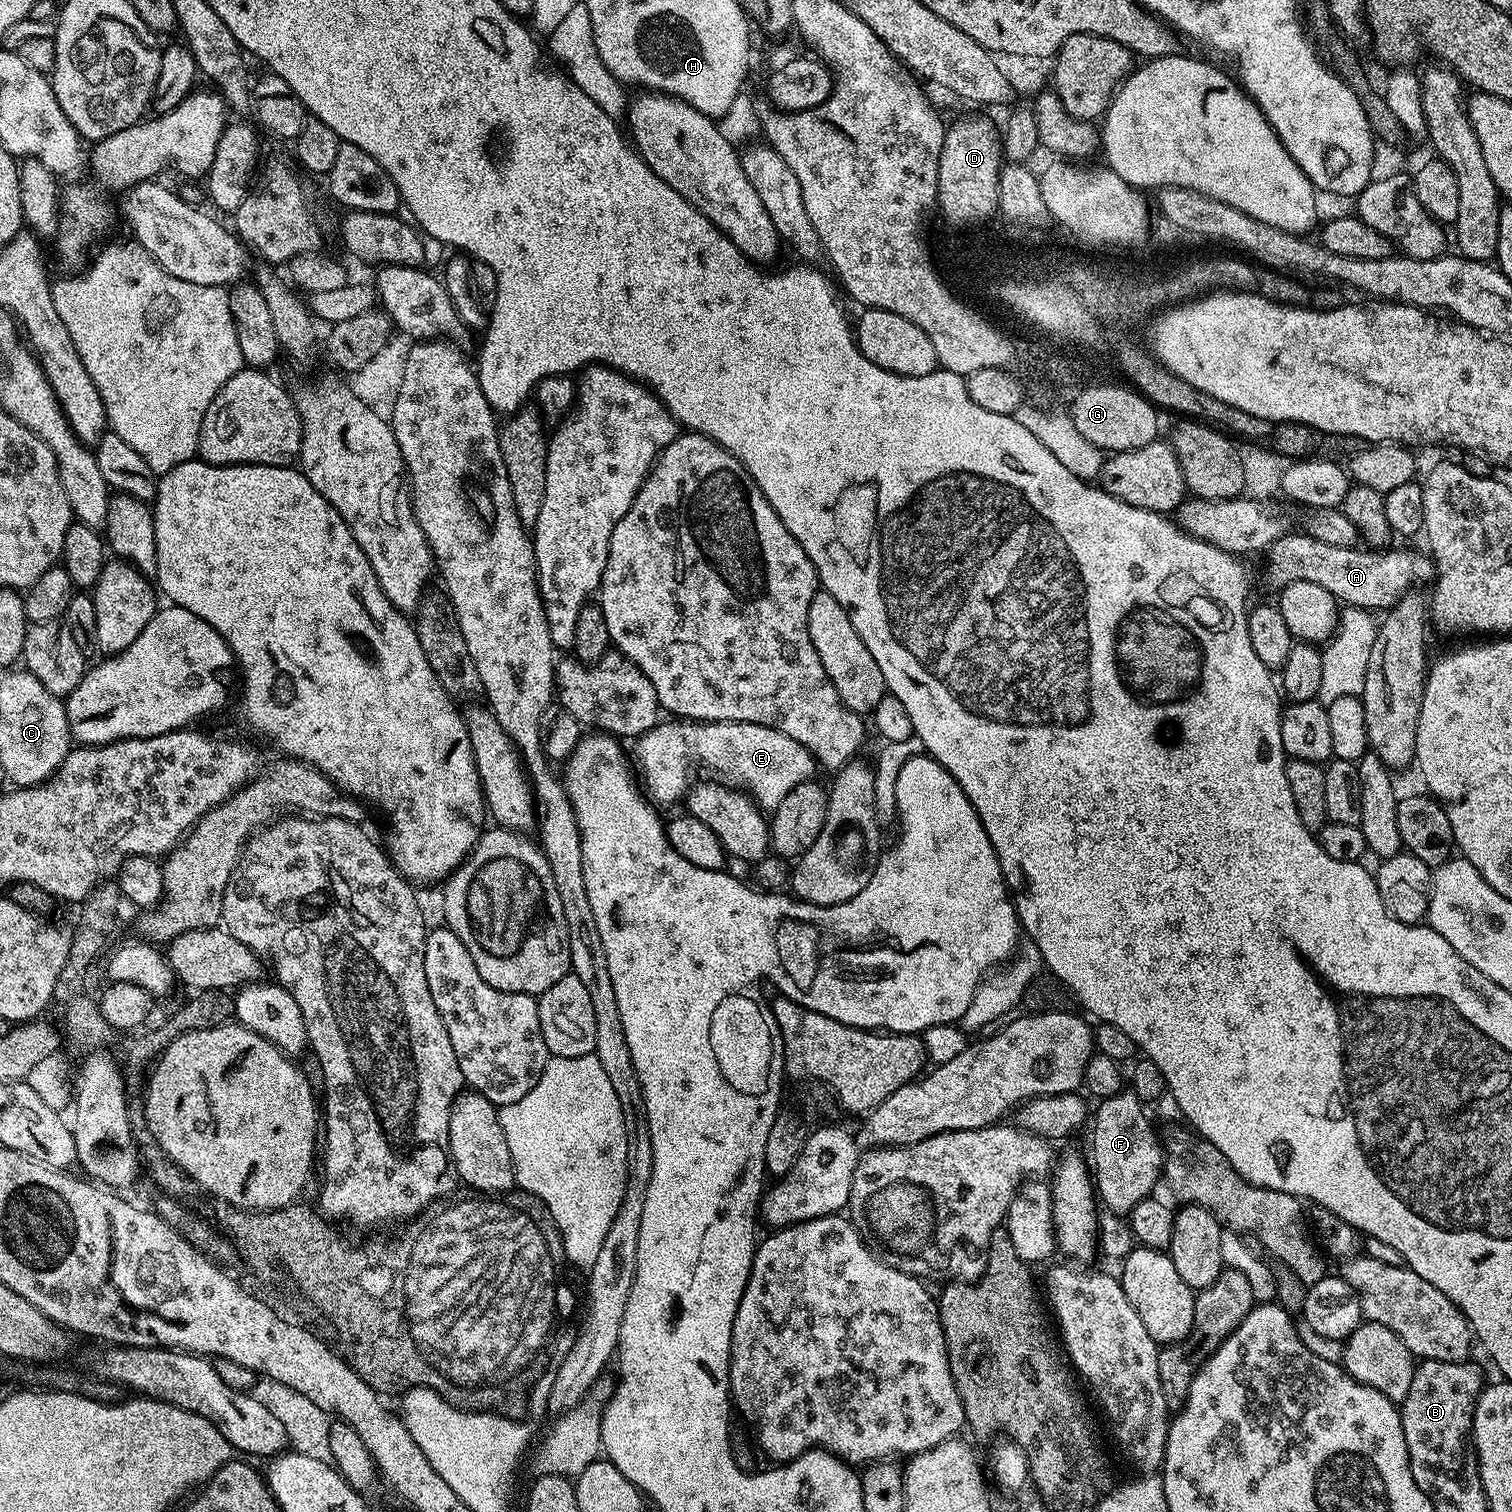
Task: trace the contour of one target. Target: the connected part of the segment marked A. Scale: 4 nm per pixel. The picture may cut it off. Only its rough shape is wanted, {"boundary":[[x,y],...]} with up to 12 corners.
{"boundary":[[1329,546],[1266,549],[1268,584],[1314,582],[1341,605],[1387,610],[1435,577],[1408,548]]}

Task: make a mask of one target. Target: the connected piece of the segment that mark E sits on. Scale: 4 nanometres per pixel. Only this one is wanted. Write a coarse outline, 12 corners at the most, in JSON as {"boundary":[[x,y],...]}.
{"boundary":[[664,723],[638,737],[635,771],[660,806],[696,767],[764,810],[818,772],[773,728]]}

